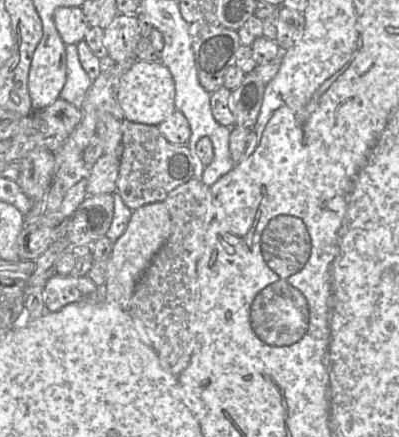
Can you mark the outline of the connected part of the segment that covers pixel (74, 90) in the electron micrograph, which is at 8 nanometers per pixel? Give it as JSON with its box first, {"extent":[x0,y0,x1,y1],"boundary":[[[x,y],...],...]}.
{"extent":[60,44,93,105],"boundary":[[[77,44],[66,46],[66,68],[66,82],[60,93],[60,98],[80,105],[93,81],[80,63]]]}

